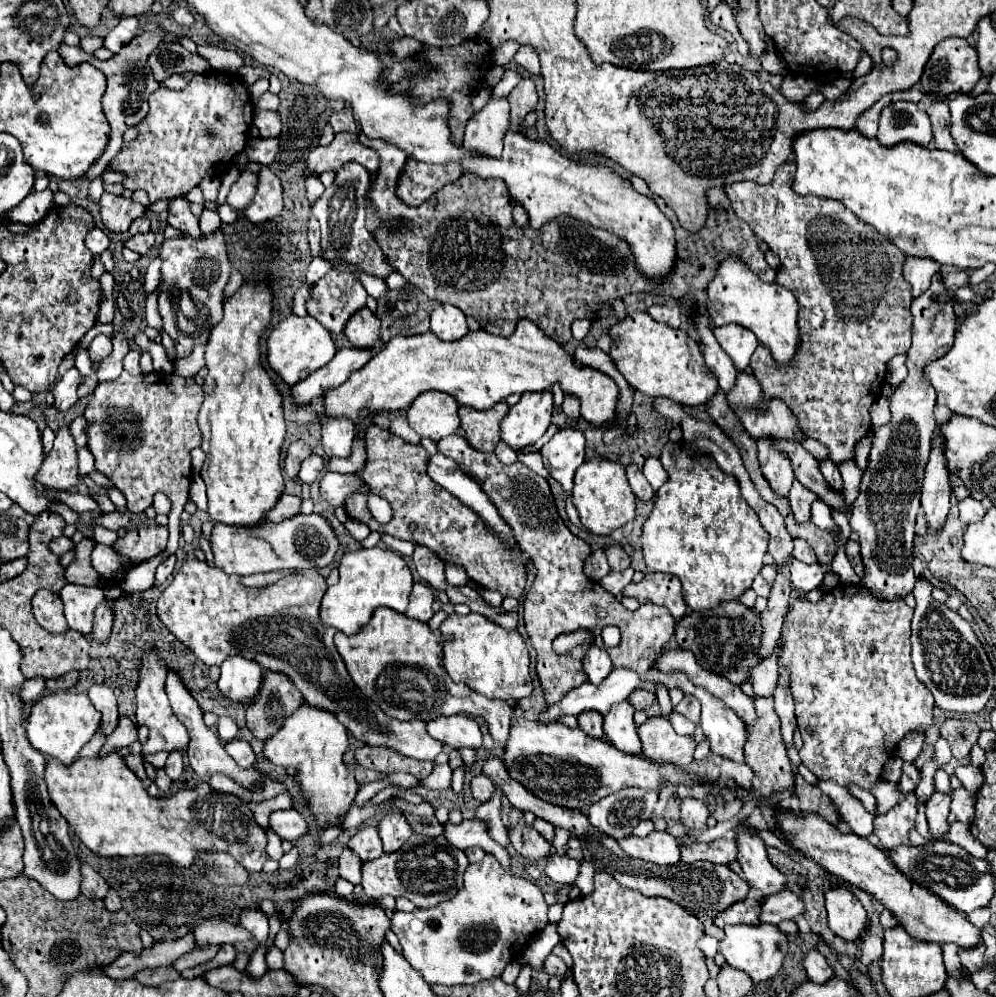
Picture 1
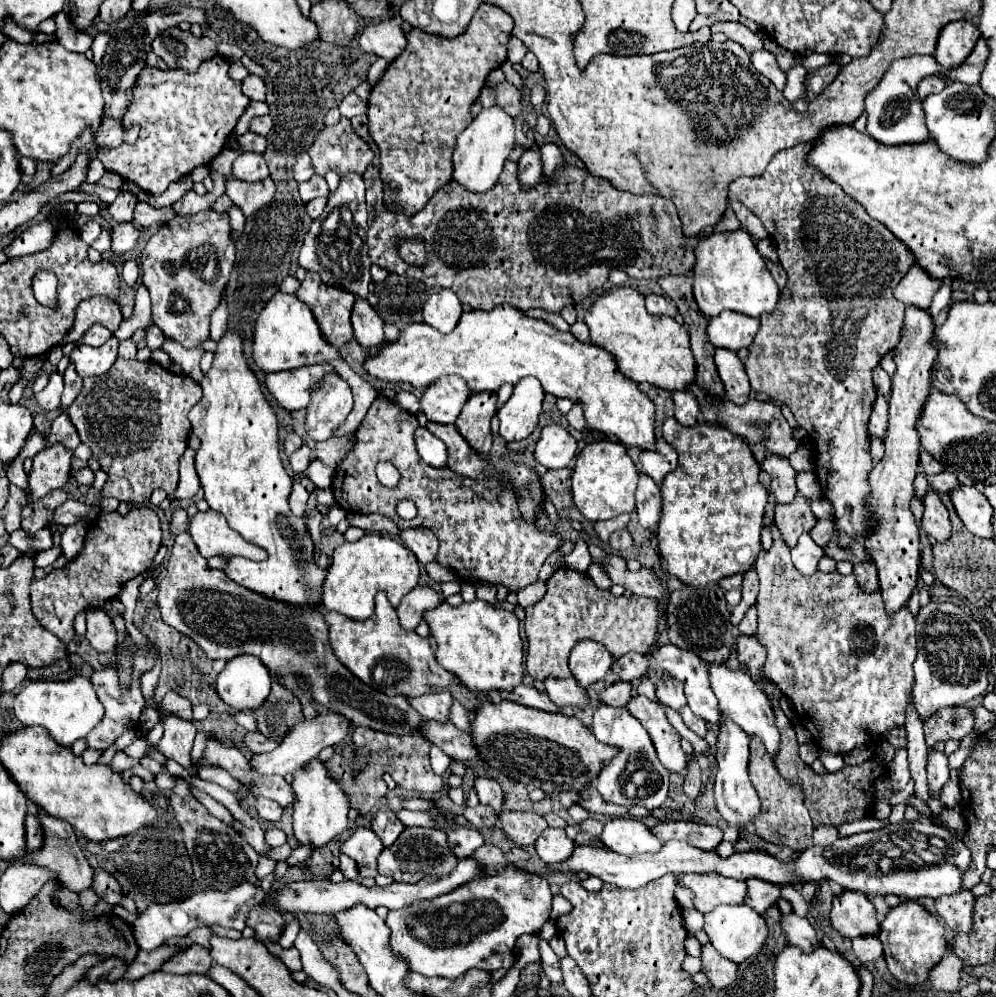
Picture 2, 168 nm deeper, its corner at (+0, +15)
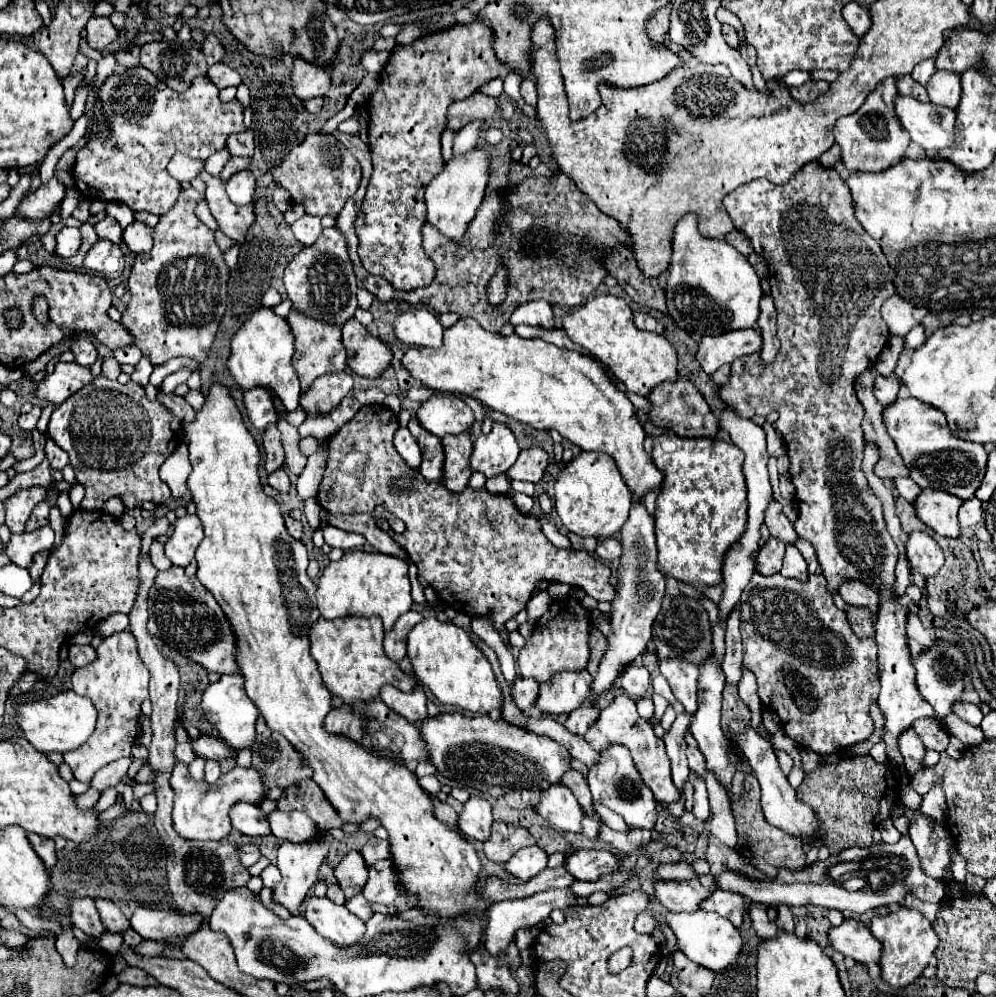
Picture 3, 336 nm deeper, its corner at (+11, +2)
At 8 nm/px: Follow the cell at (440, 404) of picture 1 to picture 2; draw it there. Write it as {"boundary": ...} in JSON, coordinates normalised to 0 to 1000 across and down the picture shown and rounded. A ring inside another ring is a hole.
{"boundary":[[[443,377],[427,391],[423,399],[423,411],[433,423],[455,425],[471,397],[473,391],[469,389],[469,383],[465,379]]]}

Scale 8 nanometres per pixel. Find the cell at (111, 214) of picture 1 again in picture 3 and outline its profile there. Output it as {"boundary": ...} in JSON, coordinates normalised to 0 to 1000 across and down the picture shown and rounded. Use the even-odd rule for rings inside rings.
{"boundary":[[[104,218],[102,222],[98,222],[94,226],[94,230],[96,230],[100,240],[108,240],[108,242],[112,242],[116,246],[122,244],[122,228],[118,226],[118,222],[114,218]]]}

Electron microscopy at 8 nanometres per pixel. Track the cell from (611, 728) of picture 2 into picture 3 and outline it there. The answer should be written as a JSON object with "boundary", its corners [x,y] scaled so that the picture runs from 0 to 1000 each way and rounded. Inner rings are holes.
{"boundary":[[[610,747],[606,755],[602,755],[602,761],[598,763],[598,767],[590,771],[590,787],[592,787],[596,803],[624,817],[633,829],[657,831],[659,801],[655,797],[655,791],[651,791],[647,783],[643,783],[643,775],[639,775],[635,757],[631,755],[631,751],[627,751],[627,747]]]}

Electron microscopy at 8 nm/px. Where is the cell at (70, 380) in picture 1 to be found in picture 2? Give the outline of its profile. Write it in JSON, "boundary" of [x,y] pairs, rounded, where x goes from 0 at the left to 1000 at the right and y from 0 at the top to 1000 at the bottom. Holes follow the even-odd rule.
{"boundary":[[[55,373],[55,375],[51,375],[47,389],[45,389],[43,393],[35,395],[35,401],[39,403],[39,407],[41,407],[43,411],[47,411],[47,413],[49,413],[49,411],[59,409],[61,393],[63,393],[63,377]]]}

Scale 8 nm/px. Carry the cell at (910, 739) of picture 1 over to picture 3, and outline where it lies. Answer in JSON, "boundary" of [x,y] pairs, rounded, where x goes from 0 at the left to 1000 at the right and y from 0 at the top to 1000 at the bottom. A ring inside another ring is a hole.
{"boundary":[[[938,641],[936,649],[928,651],[920,661],[916,661],[920,671],[920,689],[922,695],[932,703],[940,715],[942,721],[950,721],[950,717],[956,715],[958,705],[964,703],[968,695],[968,681],[972,679],[972,655],[966,645],[950,643],[950,641]]]}

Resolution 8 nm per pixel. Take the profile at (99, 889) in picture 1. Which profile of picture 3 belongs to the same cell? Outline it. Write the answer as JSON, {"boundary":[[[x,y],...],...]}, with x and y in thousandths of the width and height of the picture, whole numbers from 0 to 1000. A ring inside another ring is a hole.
{"boundary":[[[94,902],[94,906],[100,906],[98,916],[100,916],[100,922],[108,934],[122,936],[131,930],[131,924],[124,920],[124,916],[118,912],[116,906],[112,906],[108,902]]]}

